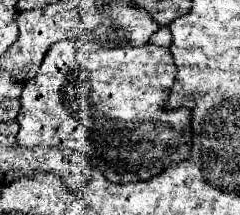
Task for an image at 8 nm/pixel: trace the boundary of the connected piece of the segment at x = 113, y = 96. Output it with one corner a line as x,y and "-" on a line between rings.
61,40
61,42
55,42
37,76
25,84
23,88
23,94
21,94
21,110
19,110
19,116
17,116
17,122
19,122
19,134
17,134
17,142
19,146
25,146
25,148
31,148
31,146
57,146
57,148
71,148
71,150
79,150
79,152
85,152
97,170
103,172
103,176
111,182
137,182
137,180
149,180
153,176
157,176
161,170
165,170
167,166
175,164
175,162
181,162
189,156
189,148
191,148
191,112
187,108
179,108
179,110
165,110
163,108
163,102
167,100
169,96
169,90
173,86
173,78
175,78
175,64
173,64
173,58
169,54
167,48
159,48
159,46
153,46
153,44
145,44
145,46
139,46
139,48
133,48
133,46
121,46
121,48
103,48
95,42
89,42
89,40

